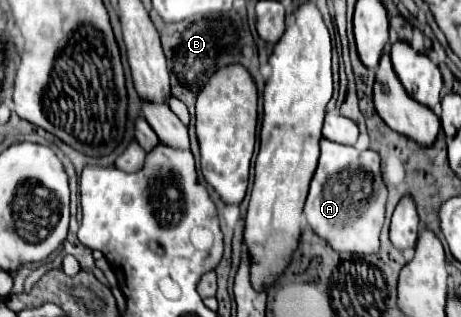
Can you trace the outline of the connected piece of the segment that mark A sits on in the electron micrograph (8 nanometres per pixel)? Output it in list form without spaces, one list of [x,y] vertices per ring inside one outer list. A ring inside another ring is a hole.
[[[320,139],[320,159],[310,181],[310,191],[304,205],[308,225],[316,235],[324,237],[338,251],[374,253],[378,251],[378,235],[384,223],[386,187],[380,177],[380,157],[374,151],[356,151],[354,147]],[[366,181],[364,201],[352,197],[352,185]]]

